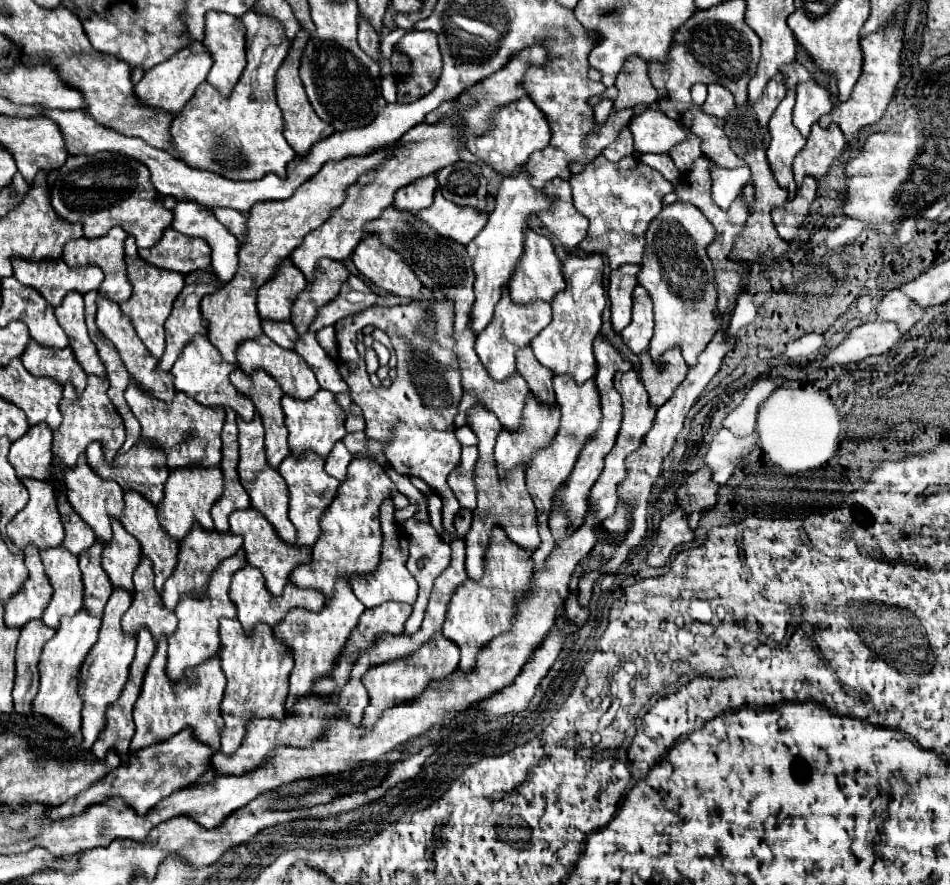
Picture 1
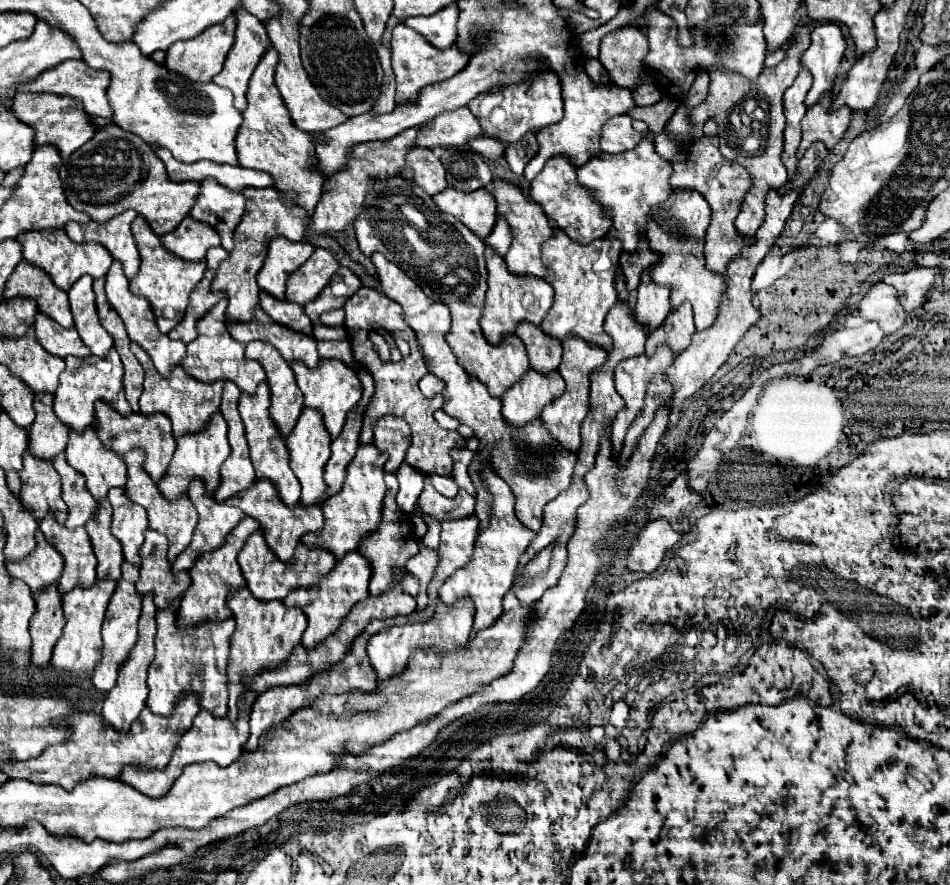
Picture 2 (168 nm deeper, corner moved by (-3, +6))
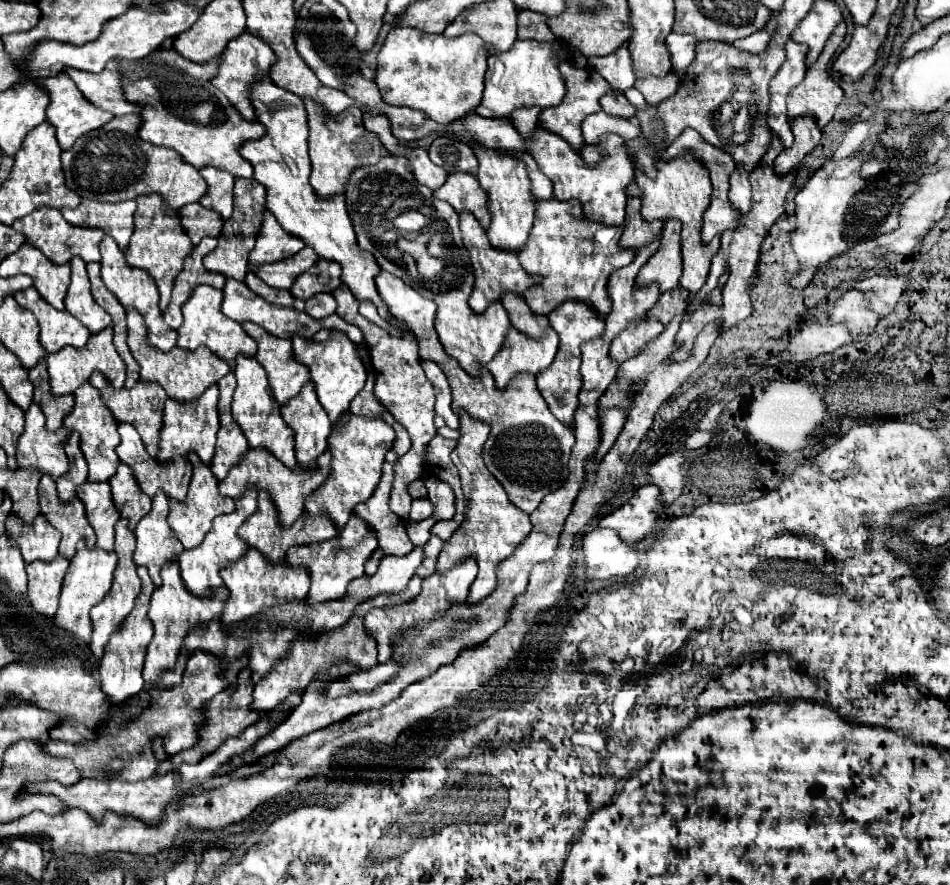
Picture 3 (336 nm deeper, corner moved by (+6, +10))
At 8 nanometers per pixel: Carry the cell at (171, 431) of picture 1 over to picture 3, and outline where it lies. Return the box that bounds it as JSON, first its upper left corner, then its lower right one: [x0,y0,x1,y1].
[128,309,230,401]

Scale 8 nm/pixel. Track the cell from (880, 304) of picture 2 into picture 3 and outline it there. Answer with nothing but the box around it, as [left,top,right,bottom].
[828,291,878,339]

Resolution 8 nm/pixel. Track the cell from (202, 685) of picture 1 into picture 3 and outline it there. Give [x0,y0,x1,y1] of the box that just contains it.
[144,561,228,681]

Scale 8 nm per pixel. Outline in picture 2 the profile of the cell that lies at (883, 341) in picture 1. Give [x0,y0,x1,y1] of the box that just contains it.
[781,321,885,377]

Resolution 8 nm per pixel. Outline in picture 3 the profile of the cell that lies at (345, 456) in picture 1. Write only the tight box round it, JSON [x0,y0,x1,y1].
[220,449,332,527]

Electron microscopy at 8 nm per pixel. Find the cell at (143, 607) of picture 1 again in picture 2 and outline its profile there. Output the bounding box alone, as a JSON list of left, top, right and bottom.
[137,529,189,609]

